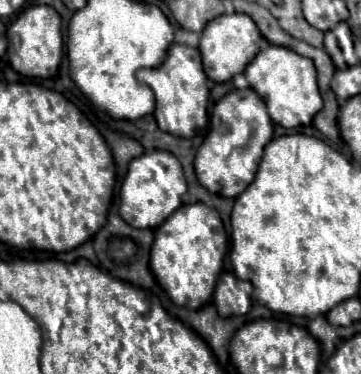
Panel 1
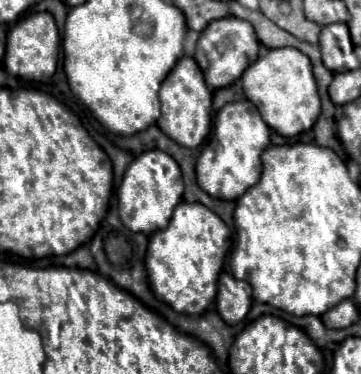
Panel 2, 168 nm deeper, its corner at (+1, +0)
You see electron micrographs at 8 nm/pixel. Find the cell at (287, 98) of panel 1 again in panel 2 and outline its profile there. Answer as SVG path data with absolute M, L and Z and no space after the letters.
M270 49L244 71L242 85L246 99L256 105L264 121L268 121L268 127L272 127L282 137L294 137L308 131L320 115L320 97L312 75L312 65L298 49Z

